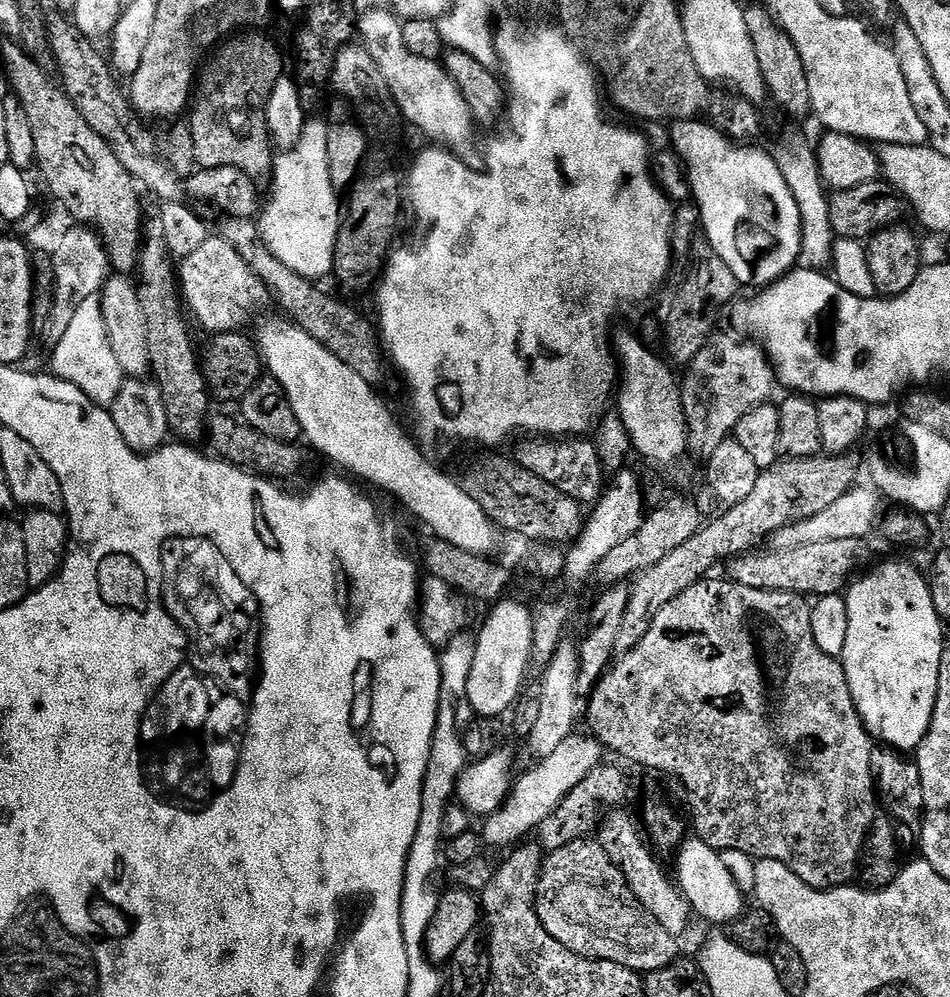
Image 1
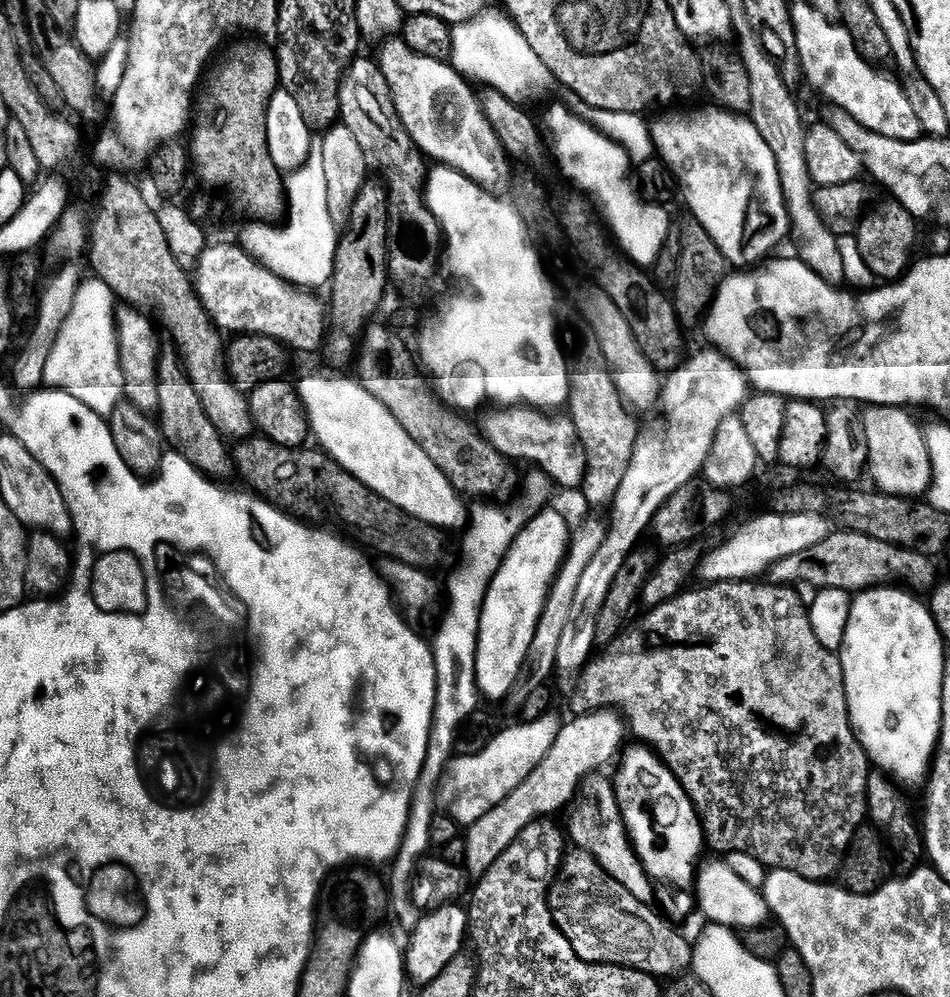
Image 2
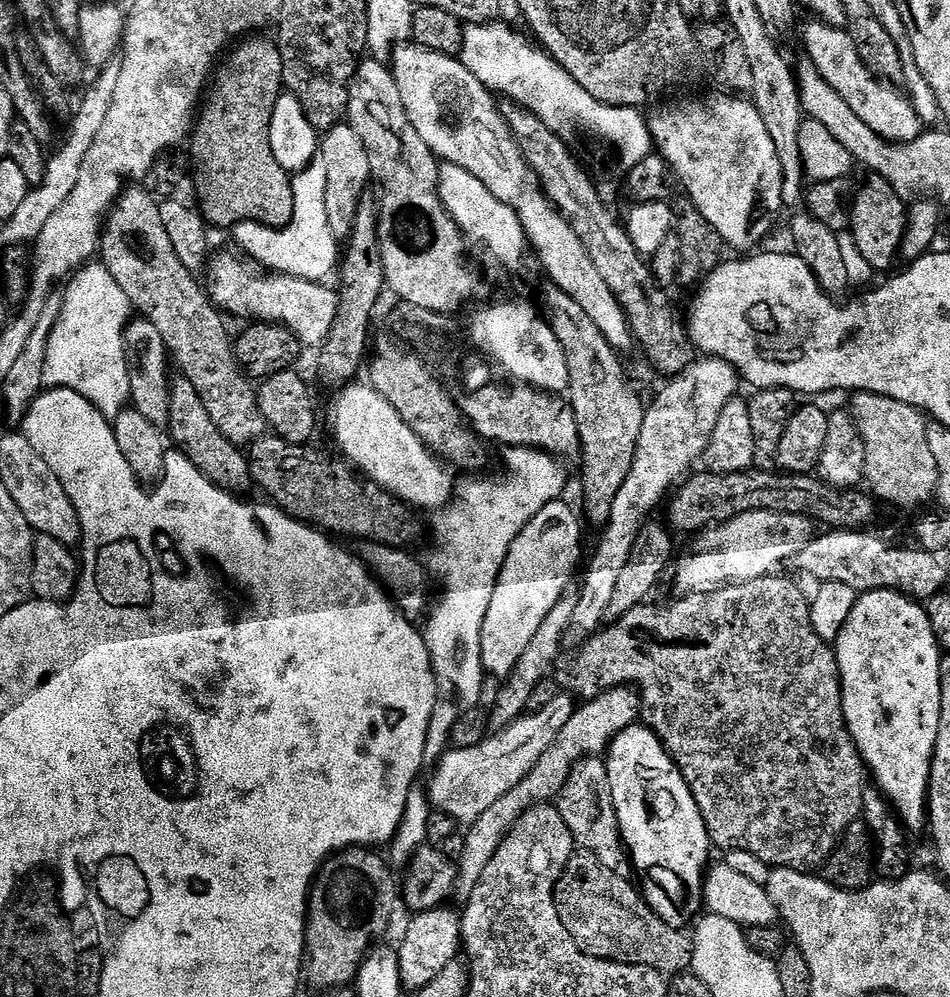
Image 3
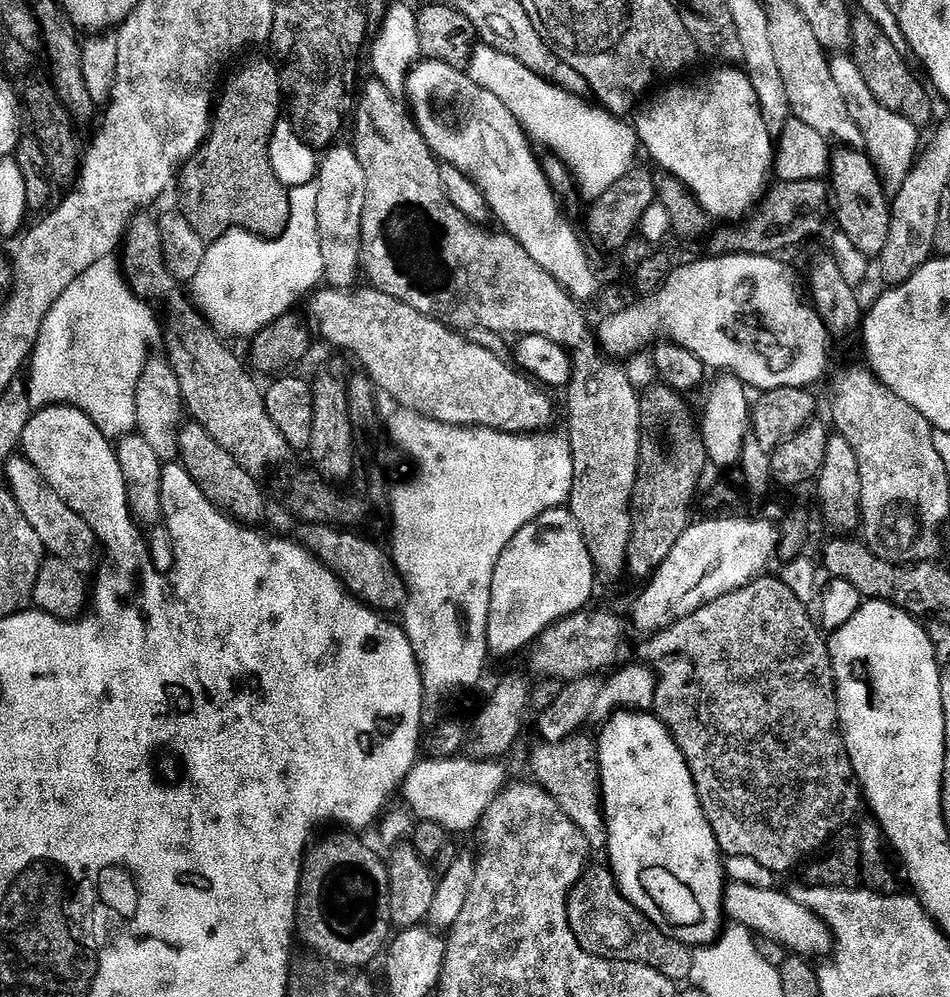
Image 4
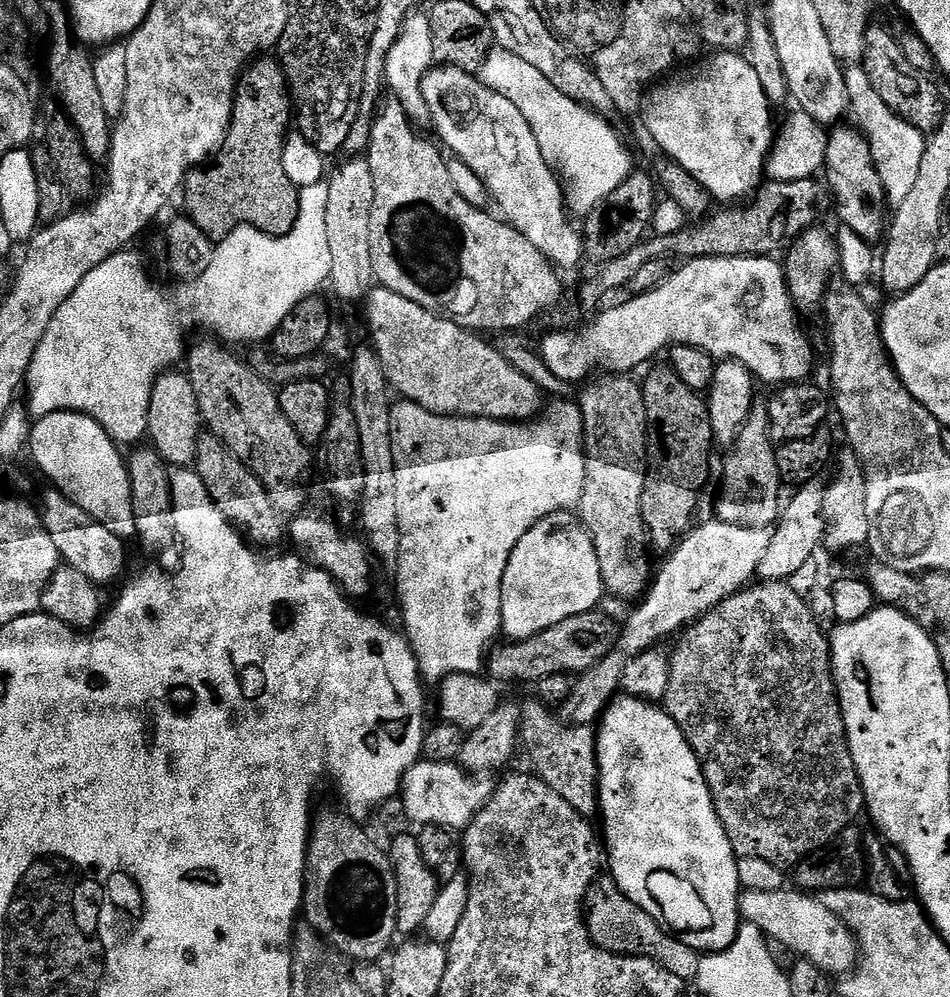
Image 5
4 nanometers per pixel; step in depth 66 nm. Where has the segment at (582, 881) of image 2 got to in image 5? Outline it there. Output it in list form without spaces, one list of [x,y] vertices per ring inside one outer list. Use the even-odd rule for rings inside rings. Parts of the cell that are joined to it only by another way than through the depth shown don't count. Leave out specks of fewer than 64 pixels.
[[[591,887],[584,899],[582,911],[584,922],[588,926],[588,936],[597,948],[601,948],[604,952],[613,952],[616,956],[641,956],[661,964],[667,972],[674,974],[679,980],[695,981],[701,953],[695,952],[693,948],[686,946],[681,940],[677,940],[675,936],[665,931],[637,904],[633,904],[619,888]]]

